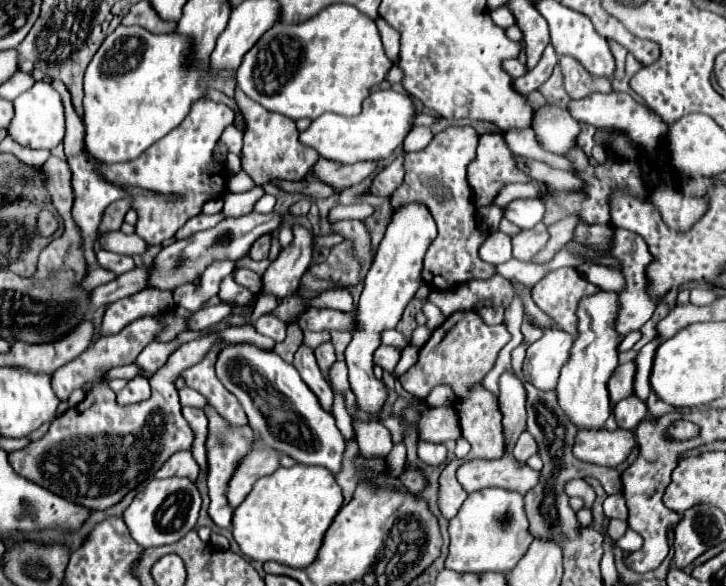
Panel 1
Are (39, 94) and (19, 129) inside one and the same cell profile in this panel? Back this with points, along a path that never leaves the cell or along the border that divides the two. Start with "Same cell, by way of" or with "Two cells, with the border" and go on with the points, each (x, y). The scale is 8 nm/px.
Same cell, by way of (26, 112)

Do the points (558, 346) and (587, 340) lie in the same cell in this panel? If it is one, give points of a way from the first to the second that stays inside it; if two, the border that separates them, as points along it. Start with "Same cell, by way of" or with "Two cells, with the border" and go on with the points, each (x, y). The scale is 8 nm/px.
Two cells, with the border (555, 390), (561, 368), (568, 361), (568, 357), (570, 357), (570, 349), (575, 341), (575, 336)

